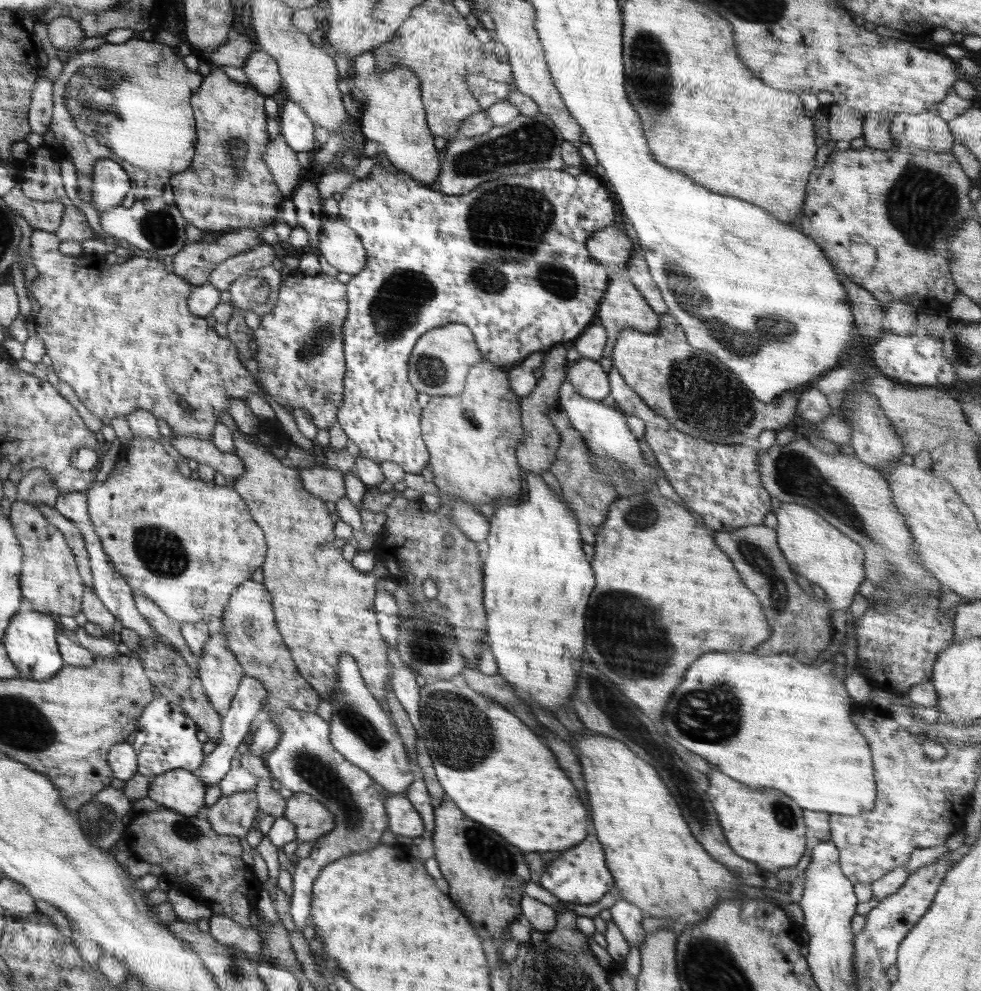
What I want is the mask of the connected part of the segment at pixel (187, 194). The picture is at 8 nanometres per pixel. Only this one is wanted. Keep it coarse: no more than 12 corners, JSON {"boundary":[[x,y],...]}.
{"boundary":[[224,71],[190,98],[196,156],[170,178],[203,232],[261,229],[284,198],[265,95]]}

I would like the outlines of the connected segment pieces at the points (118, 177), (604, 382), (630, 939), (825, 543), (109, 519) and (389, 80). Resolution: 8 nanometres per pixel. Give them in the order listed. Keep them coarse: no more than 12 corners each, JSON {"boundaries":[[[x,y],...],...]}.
{"boundaries":[[[114,160],[92,168],[98,213],[122,203],[130,178]],[[582,357],[567,364],[566,380],[584,398],[610,394],[607,372]],[[619,898],[609,908],[611,920],[629,946],[645,941],[641,908]],[[781,503],[777,543],[792,572],[851,606],[862,547],[811,508]],[[134,436],[86,490],[103,551],[180,624],[265,561],[232,485]],[[357,56],[343,94],[363,92],[362,135],[398,172],[434,184],[441,158],[418,77]]]}

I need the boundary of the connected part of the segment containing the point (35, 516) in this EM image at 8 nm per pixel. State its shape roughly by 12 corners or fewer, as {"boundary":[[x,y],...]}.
{"boundary":[[19,498],[9,516],[27,607],[76,617],[86,586],[65,533]]}

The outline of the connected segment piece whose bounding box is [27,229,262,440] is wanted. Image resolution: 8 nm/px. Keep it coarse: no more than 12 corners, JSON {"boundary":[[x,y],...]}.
{"boundary":[[35,229],[31,321],[101,420],[212,440],[262,397],[193,286]]}

